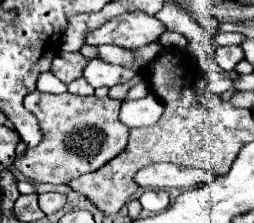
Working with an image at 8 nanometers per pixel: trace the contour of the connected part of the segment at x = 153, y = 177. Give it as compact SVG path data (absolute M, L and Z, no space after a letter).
M152 164L136 172L136 182L142 188L192 188L216 180L218 174L198 168L186 168L176 164Z

